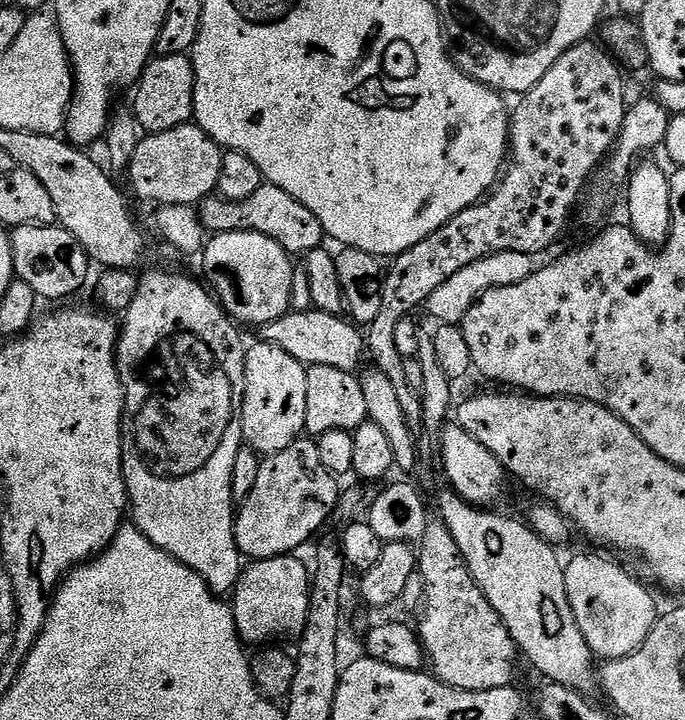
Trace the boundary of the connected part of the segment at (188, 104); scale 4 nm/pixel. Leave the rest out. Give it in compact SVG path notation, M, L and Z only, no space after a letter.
M156 56L149 60L134 85L136 97L132 100L130 111L139 127L145 133L174 130L193 119L194 70L191 59L183 56Z

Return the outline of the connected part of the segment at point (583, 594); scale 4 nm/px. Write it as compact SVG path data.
M580 556L570 561L564 568L564 589L582 638L591 652L604 656L605 661L629 656L648 637L658 619L651 594L608 560Z

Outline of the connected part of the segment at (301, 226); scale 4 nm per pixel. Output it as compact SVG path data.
M264 182L261 183L250 198L242 202L230 202L219 198L209 198L199 205L198 217L200 223L209 233L219 234L221 232L257 232L266 234L266 238L274 238L290 254L307 254L315 248L321 247L325 239L324 227L286 190L278 186Z

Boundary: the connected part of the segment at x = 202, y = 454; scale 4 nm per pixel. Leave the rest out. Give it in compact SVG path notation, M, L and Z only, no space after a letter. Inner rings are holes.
M148 272L145 276L141 275L133 301L122 313L122 319L124 319L124 325L121 323L118 328L115 359L116 373L120 376L120 386L124 391L124 417L120 419L120 450L124 491L128 493L131 523L151 544L158 546L166 554L170 554L175 560L184 564L191 572L201 576L209 591L217 597L227 597L236 587L242 571L242 557L240 551L236 549L232 498L234 458L242 447L242 433L238 427L238 381L244 375L246 344L240 341L241 329L220 307L211 291L201 283L195 284L188 277L175 276L172 272Z

